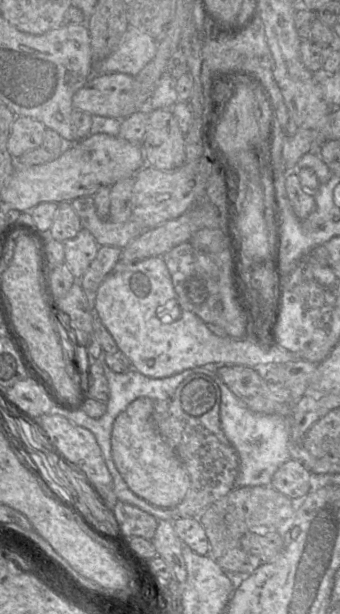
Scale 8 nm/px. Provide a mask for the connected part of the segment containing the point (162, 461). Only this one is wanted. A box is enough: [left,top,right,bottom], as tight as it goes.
[111,397,190,509]

